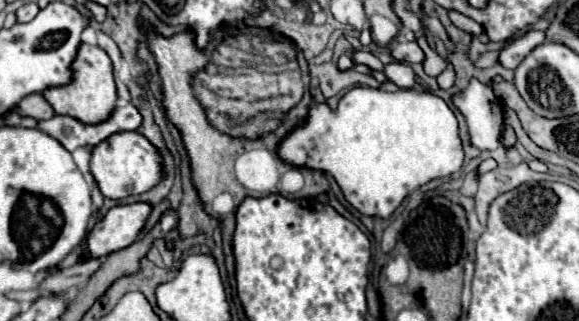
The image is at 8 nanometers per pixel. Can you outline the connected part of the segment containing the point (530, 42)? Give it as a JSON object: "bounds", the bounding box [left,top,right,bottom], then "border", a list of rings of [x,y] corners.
{"bounds":[499,30,545,68],"border":[[[531,30],[531,32],[525,32],[523,36],[511,40],[499,54],[499,64],[505,66],[505,68],[517,68],[519,62],[539,44],[545,42],[545,34],[543,32],[537,32],[537,30]]]}

